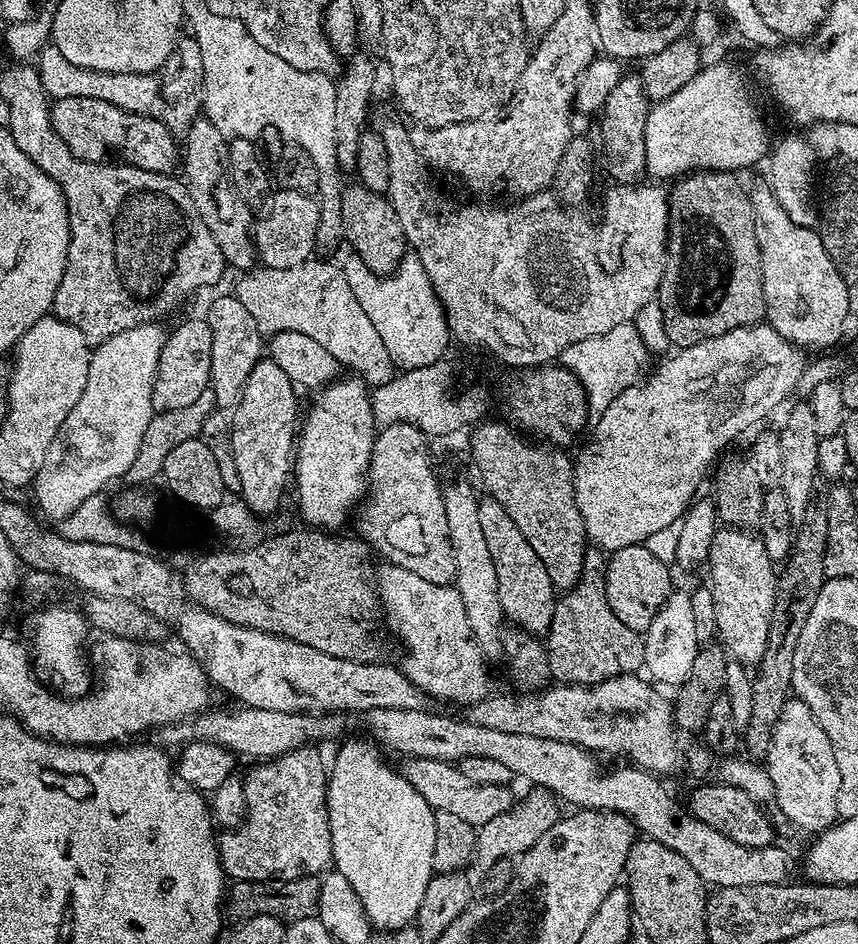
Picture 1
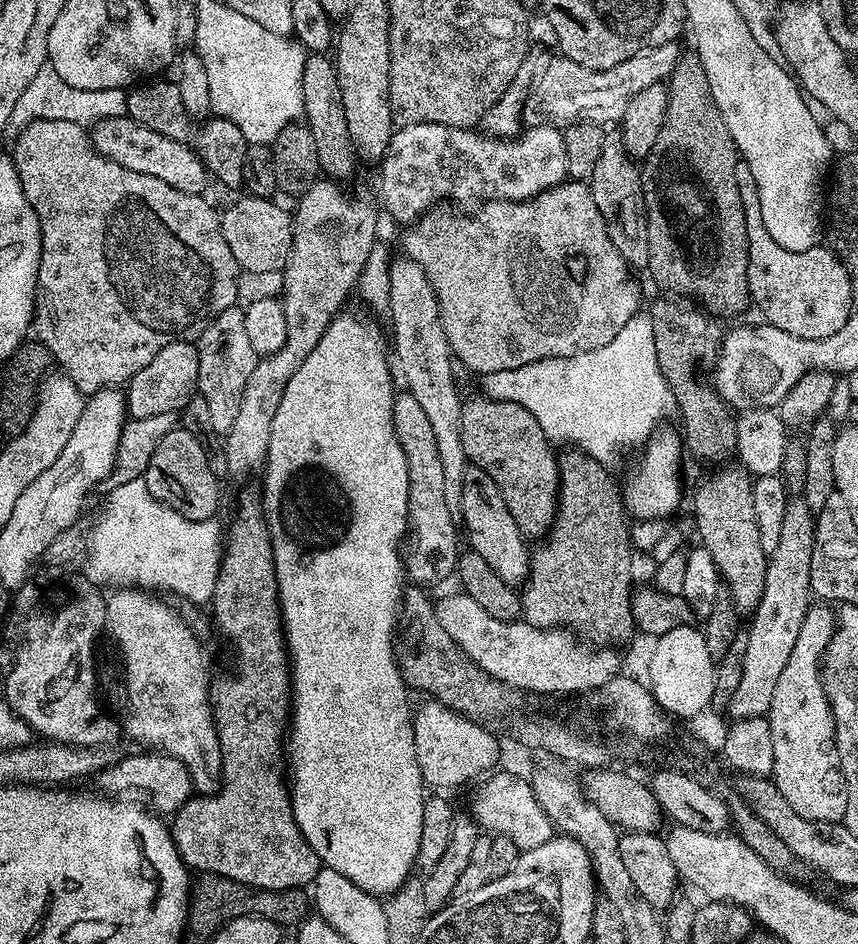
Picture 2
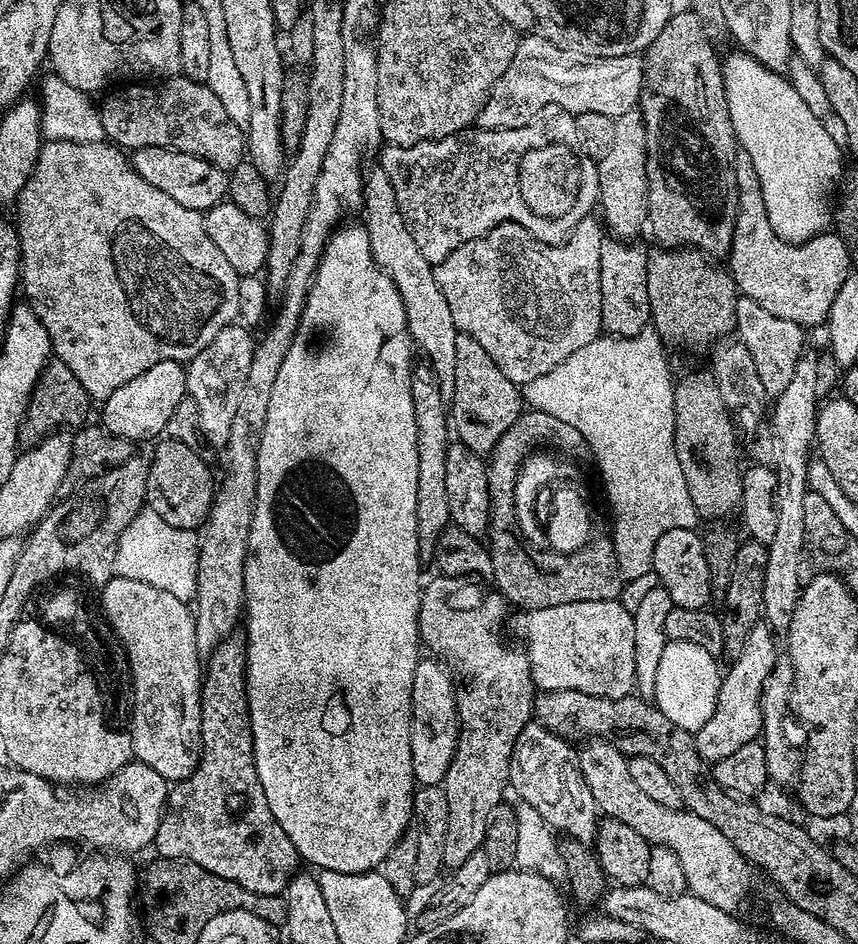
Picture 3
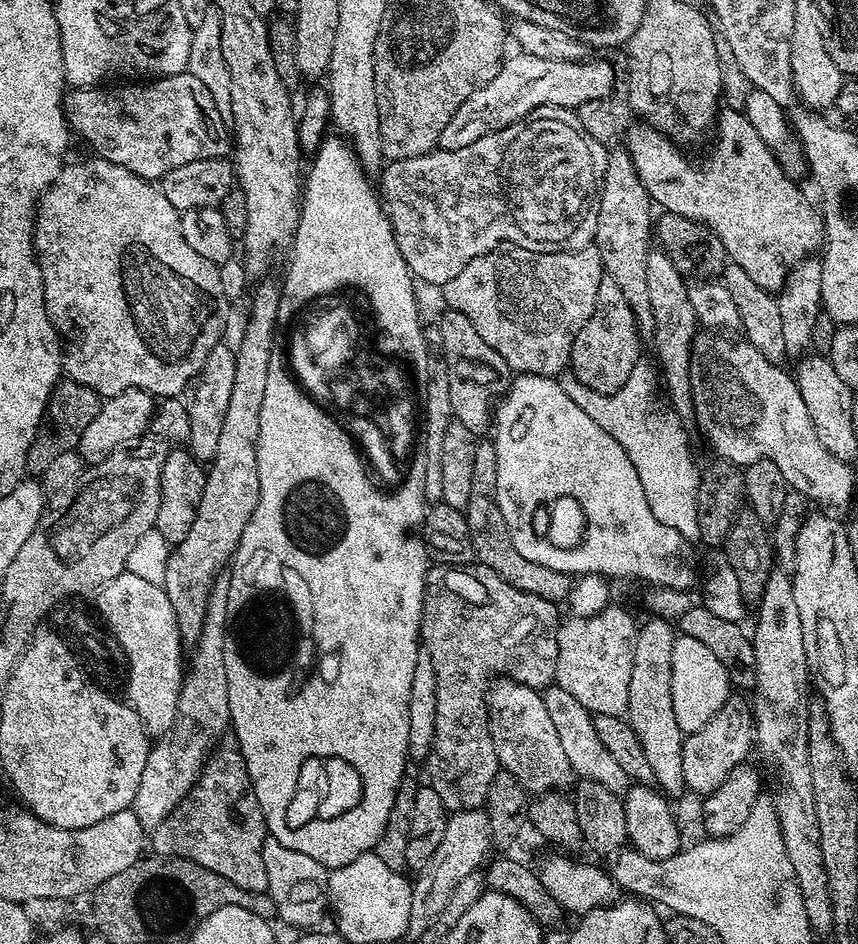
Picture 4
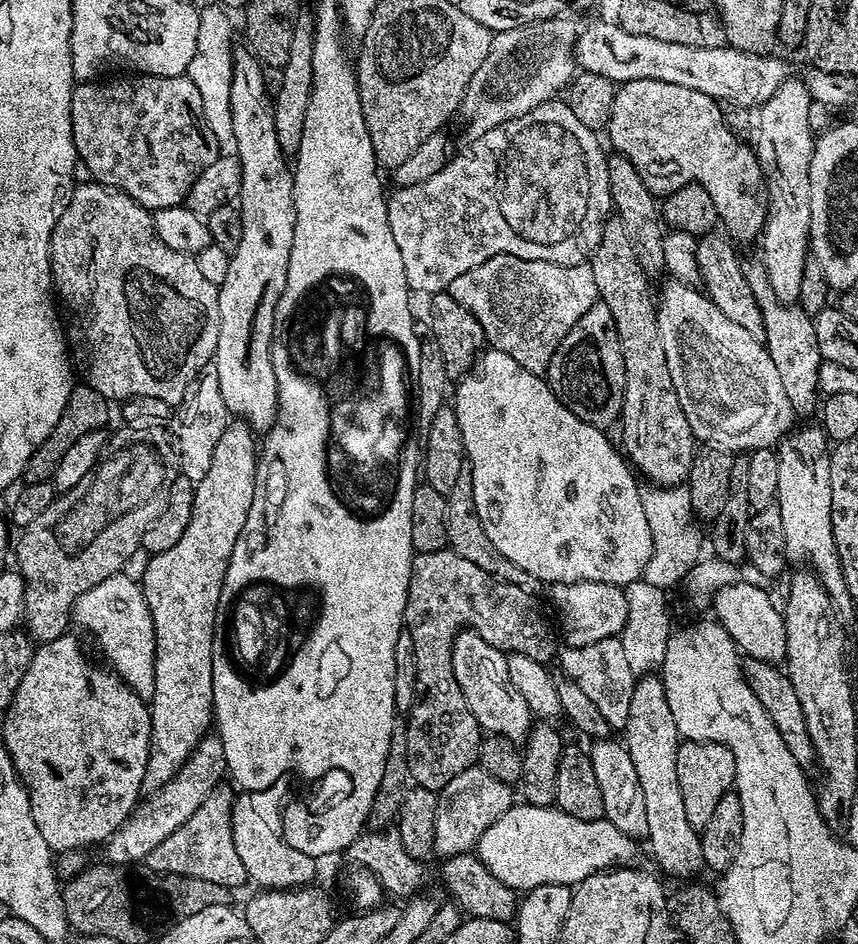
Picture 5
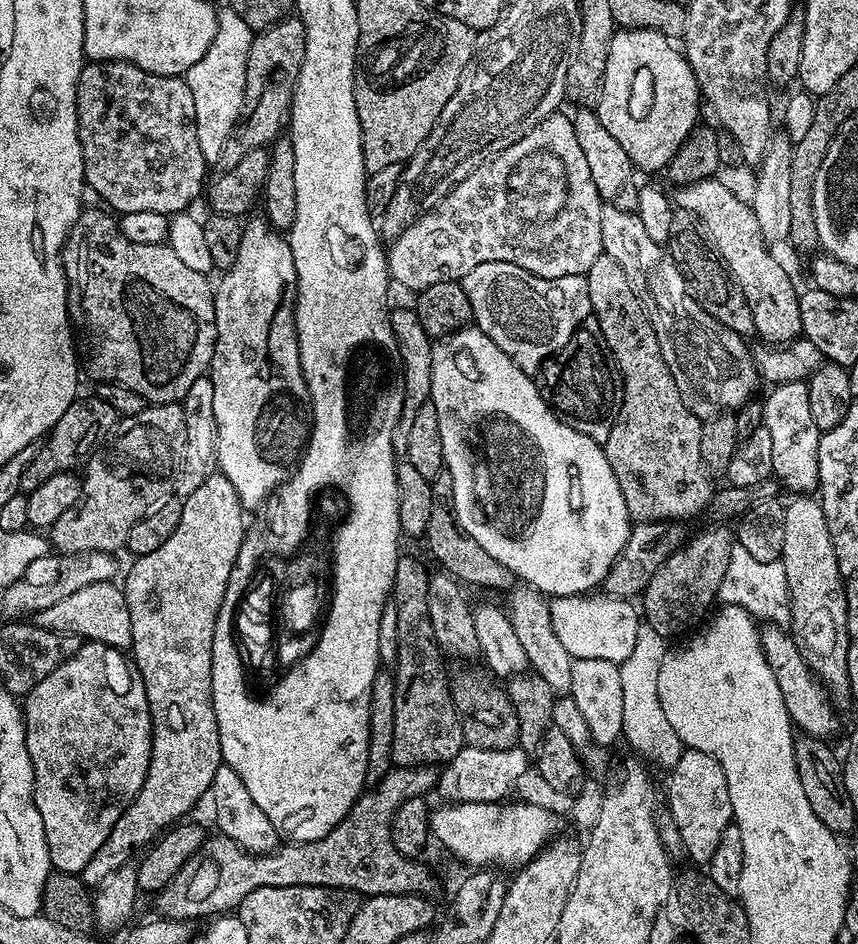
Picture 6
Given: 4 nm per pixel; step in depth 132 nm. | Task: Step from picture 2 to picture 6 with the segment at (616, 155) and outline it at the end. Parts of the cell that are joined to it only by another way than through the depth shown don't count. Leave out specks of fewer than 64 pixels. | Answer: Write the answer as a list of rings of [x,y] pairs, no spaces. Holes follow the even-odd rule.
[[[589,314],[576,327],[570,342],[566,342],[566,346],[544,365],[543,376],[546,399],[553,409],[567,418],[578,434],[586,434],[601,442],[605,440],[612,429],[612,421],[620,413],[624,385],[620,382],[616,359],[606,346],[606,338],[602,338],[596,316]]]

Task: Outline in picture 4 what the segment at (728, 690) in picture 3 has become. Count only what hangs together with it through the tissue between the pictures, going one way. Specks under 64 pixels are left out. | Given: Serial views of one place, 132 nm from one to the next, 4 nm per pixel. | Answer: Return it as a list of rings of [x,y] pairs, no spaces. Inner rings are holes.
[[[740,694],[729,695],[728,701],[720,707],[697,732],[689,732],[683,737],[681,746],[682,774],[684,786],[689,793],[697,792],[700,798],[709,796],[722,782],[734,766],[745,763],[754,752],[754,721],[749,701]]]

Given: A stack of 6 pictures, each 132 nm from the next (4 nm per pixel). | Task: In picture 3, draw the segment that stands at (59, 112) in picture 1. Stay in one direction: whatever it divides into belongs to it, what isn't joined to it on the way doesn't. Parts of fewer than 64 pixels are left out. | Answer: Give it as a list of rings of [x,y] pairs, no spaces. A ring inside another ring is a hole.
[[[142,146],[131,153],[130,159],[132,168],[138,170],[138,174],[146,178],[150,186],[158,186],[158,190],[170,194],[170,198],[174,198],[174,202],[179,202],[181,206],[190,206],[190,210],[205,213],[228,195],[229,173],[188,151],[179,152],[162,146]]]

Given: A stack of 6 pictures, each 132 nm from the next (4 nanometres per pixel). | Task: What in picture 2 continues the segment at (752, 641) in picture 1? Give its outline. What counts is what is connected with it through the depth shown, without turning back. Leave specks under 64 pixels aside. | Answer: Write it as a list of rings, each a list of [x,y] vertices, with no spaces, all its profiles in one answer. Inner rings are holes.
[[[728,462],[717,468],[720,469],[697,486],[696,497],[692,500],[696,532],[702,547],[710,550],[726,595],[737,613],[751,614],[762,598],[768,565],[768,553],[762,550],[762,542],[758,542],[758,522],[754,522],[753,477],[738,462]]]

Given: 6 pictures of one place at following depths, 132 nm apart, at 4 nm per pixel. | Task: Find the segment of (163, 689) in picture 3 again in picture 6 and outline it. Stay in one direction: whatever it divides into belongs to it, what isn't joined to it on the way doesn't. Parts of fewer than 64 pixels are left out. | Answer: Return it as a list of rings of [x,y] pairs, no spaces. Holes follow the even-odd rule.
[[[113,581],[91,583],[82,590],[62,598],[55,606],[37,612],[34,623],[42,629],[60,635],[79,636],[82,640],[100,641],[111,648],[126,650],[131,647],[129,608],[125,604],[123,589]]]

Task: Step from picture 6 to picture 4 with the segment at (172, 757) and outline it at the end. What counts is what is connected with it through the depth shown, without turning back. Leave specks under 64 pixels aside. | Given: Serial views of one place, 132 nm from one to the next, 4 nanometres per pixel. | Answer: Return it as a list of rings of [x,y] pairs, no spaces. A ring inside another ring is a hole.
[[[261,279],[257,283],[261,284],[257,286],[256,293],[255,288],[251,293],[252,310],[244,324],[244,337],[241,338],[240,345],[235,345],[234,348],[236,361],[234,386],[230,389],[230,406],[222,421],[222,430],[218,433],[218,450],[206,468],[206,486],[202,490],[202,502],[198,502],[198,514],[190,525],[186,538],[182,538],[182,542],[175,544],[168,553],[162,587],[166,598],[170,598],[170,606],[174,606],[180,637],[185,642],[194,642],[198,634],[202,634],[202,622],[216,577],[225,571],[232,555],[236,553],[242,530],[246,530],[246,522],[250,522],[250,514],[254,514],[254,506],[258,506],[258,418],[262,414],[262,398],[266,394],[266,370],[270,370],[270,354],[276,345],[276,323],[280,305],[280,284],[268,279]]]

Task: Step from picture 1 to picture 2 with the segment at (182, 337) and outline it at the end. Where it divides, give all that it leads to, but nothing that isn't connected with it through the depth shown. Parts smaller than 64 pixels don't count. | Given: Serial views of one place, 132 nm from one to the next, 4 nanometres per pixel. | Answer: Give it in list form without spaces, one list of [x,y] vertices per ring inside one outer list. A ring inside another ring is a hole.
[[[175,340],[170,342],[170,346],[162,346],[158,354],[138,374],[134,374],[126,385],[127,415],[131,419],[154,418],[156,414],[179,413],[184,405],[188,403],[191,396],[197,395],[196,383],[198,382],[198,350],[193,341]]]

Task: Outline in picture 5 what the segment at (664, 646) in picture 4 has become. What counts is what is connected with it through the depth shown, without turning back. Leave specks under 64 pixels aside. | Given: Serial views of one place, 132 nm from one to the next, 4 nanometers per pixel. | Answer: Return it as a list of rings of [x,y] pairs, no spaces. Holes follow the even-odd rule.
[[[649,674],[645,677],[639,677],[635,684],[633,697],[630,698],[630,707],[629,707],[629,717],[627,719],[627,726],[624,729],[624,745],[627,752],[630,754],[630,758],[633,759],[634,770],[637,771],[638,780],[641,783],[642,792],[645,795],[646,803],[646,820],[647,820],[647,830],[648,835],[646,837],[647,843],[650,842],[650,848],[656,858],[657,864],[668,874],[672,876],[688,876],[684,878],[690,878],[690,876],[696,873],[698,870],[701,871],[704,868],[704,859],[702,858],[702,848],[701,848],[701,835],[699,831],[690,825],[690,822],[687,821],[686,810],[683,809],[683,798],[681,787],[678,783],[678,766],[677,766],[677,754],[680,749],[680,735],[677,730],[677,723],[674,722],[674,714],[670,711],[670,704],[666,701],[665,686],[662,679],[657,675]]]

